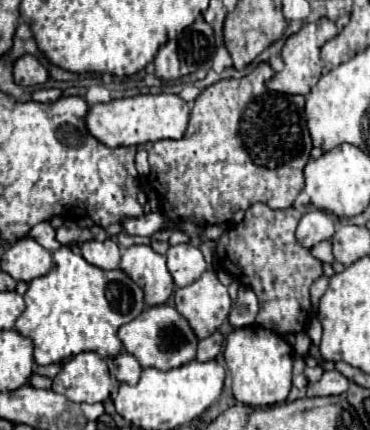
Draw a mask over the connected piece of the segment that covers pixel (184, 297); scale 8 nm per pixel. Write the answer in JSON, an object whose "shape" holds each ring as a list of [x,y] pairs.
{"shape":[[[205,271],[195,283],[175,291],[175,307],[189,319],[199,339],[215,333],[229,317],[231,299],[215,271]]]}

